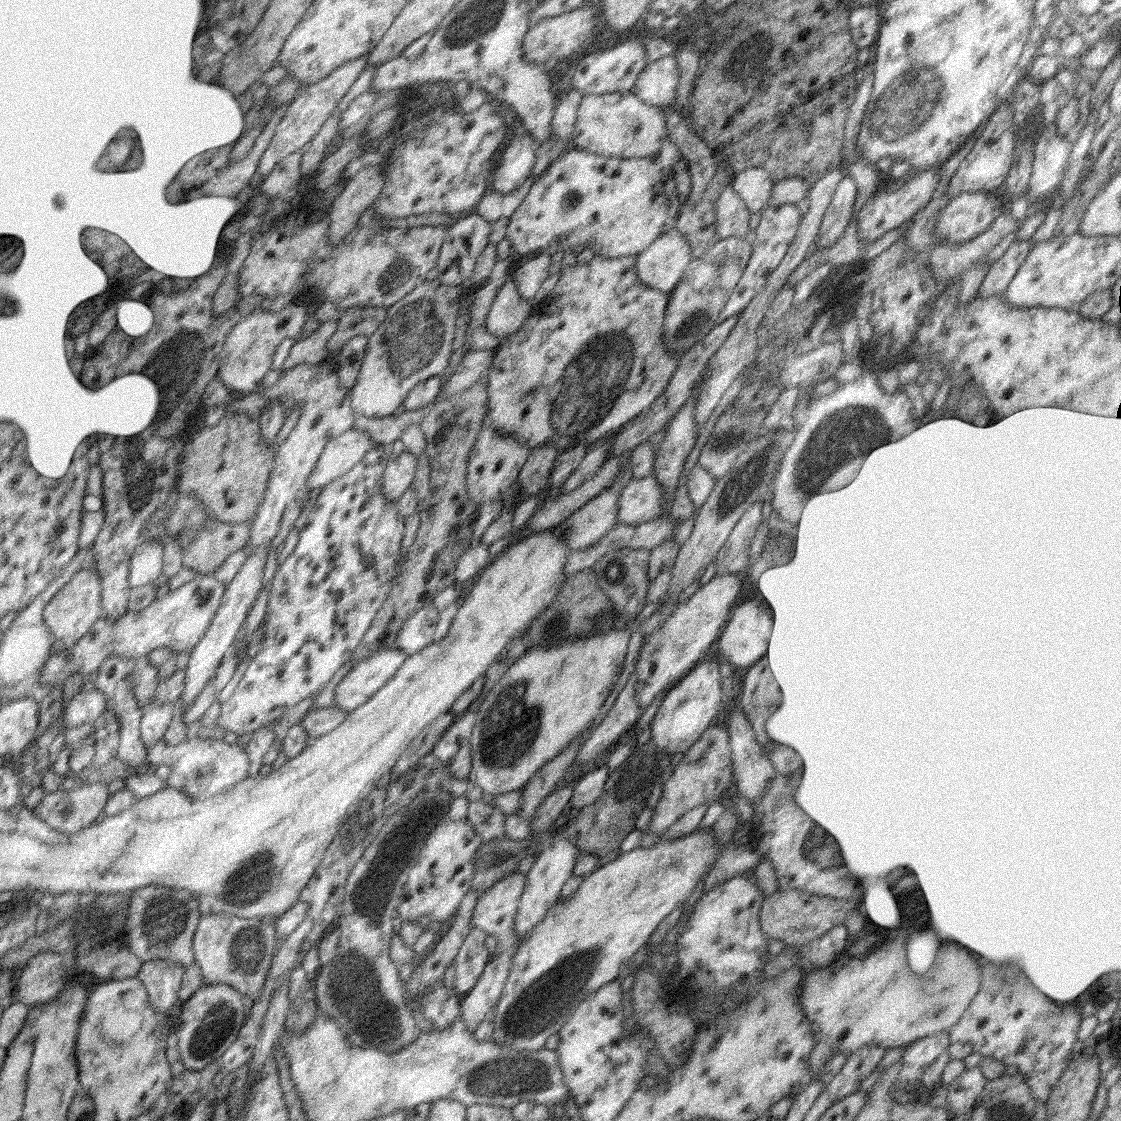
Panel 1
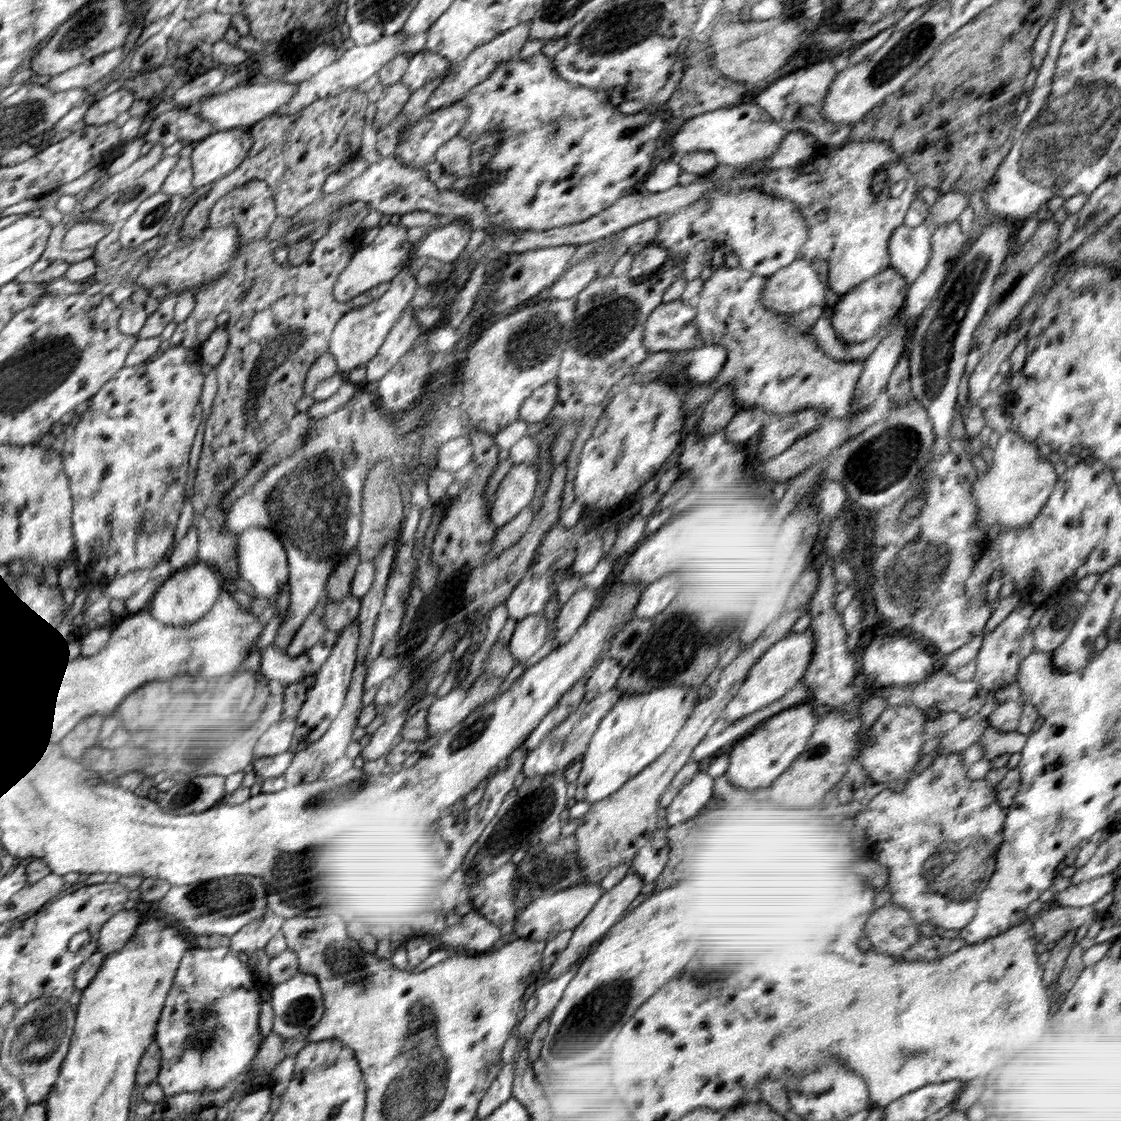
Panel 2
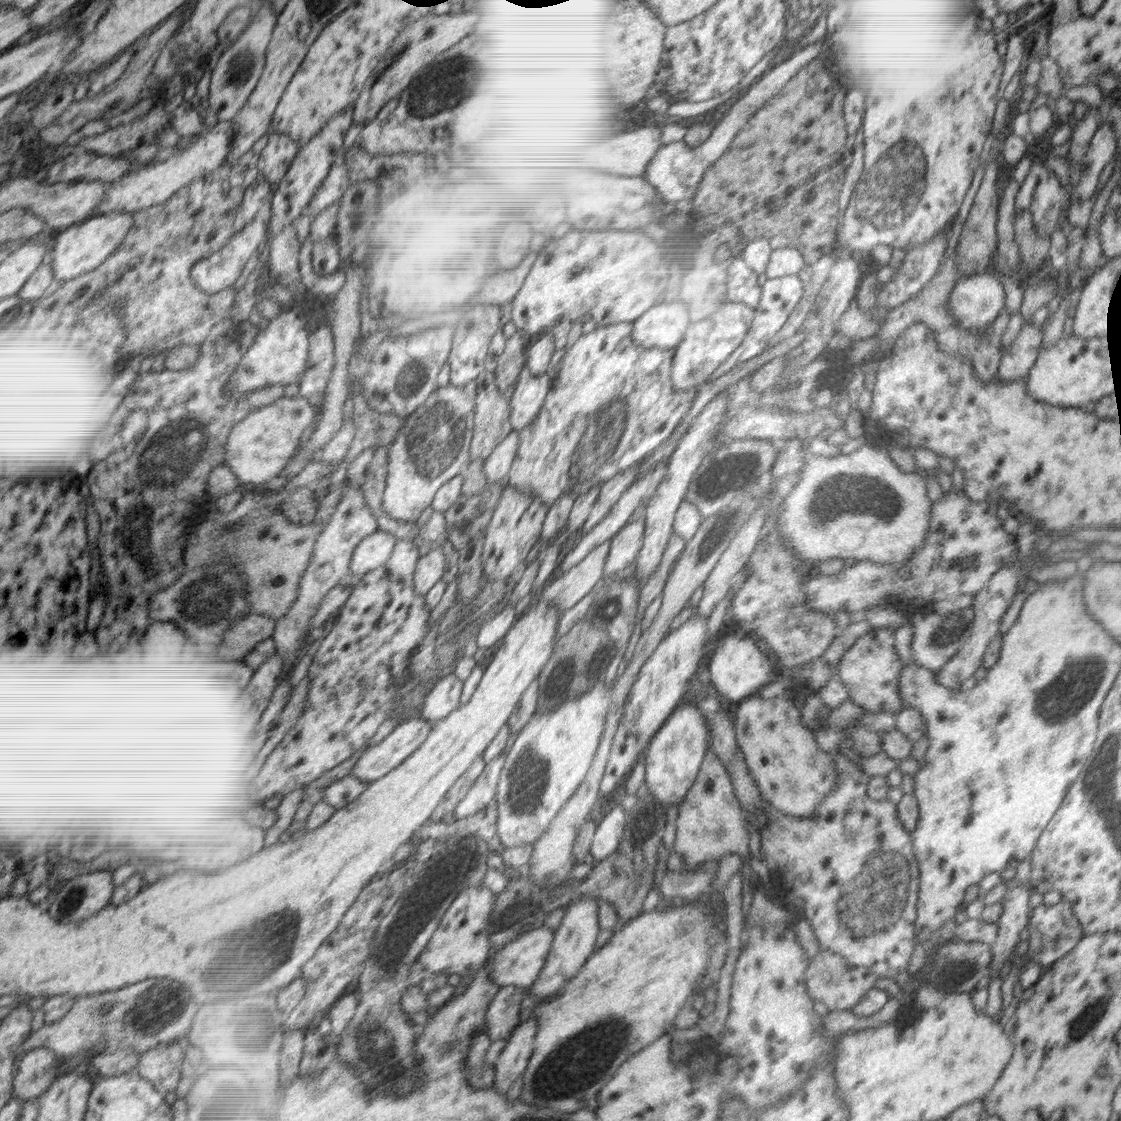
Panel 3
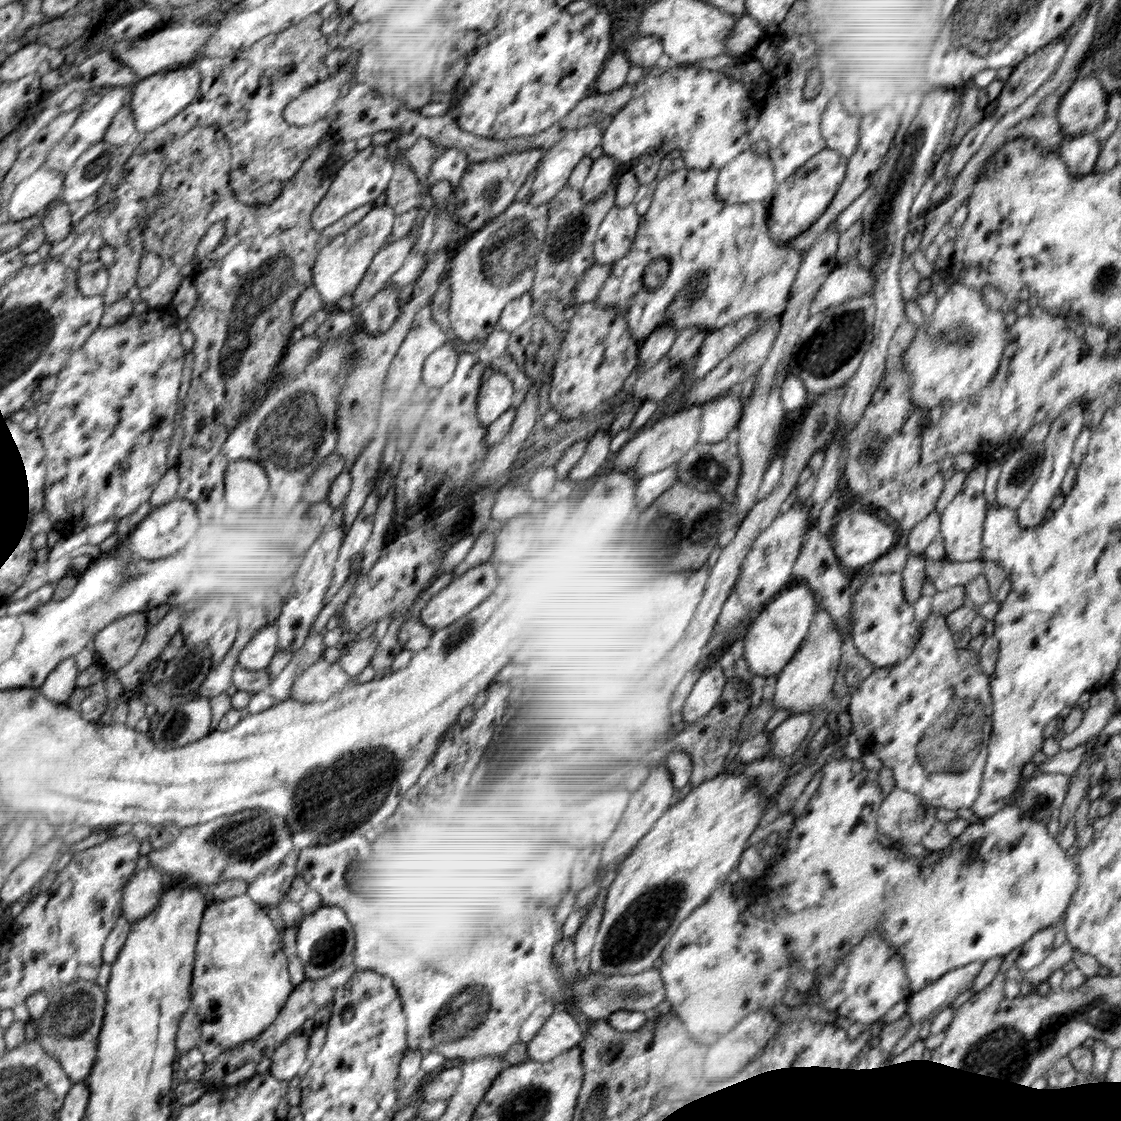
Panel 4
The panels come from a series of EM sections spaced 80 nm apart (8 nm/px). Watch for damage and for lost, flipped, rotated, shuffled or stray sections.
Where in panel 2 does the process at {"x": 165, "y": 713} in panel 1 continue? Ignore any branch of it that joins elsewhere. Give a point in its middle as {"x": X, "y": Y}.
{"x": 276, "y": 742}

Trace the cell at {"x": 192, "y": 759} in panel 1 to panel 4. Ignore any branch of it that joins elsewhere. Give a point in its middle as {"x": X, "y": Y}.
{"x": 321, "y": 680}

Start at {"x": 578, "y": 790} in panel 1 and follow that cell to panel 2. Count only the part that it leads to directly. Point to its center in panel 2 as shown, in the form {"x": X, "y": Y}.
{"x": 698, "y": 793}

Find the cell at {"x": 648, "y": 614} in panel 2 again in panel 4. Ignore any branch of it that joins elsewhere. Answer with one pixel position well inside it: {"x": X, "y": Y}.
{"x": 651, "y": 487}

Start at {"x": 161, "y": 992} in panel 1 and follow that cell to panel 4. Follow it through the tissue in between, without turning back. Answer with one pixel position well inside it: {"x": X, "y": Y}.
{"x": 270, "y": 889}

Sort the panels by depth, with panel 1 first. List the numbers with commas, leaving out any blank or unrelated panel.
1, 3, 4, 2

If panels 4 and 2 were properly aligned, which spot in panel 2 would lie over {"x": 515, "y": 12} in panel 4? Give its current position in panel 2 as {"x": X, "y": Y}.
{"x": 557, "y": 106}

